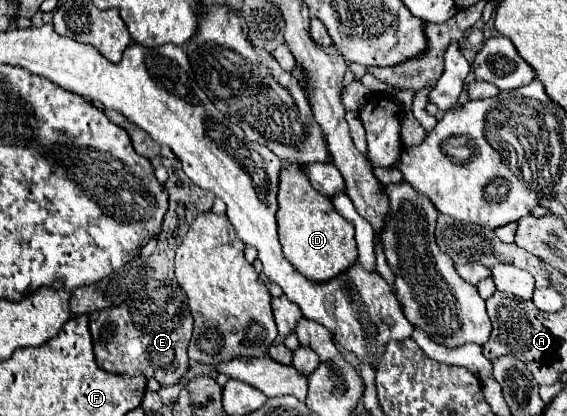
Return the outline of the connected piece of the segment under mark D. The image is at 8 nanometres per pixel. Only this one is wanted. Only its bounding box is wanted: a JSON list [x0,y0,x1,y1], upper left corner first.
[277,162,357,282]

